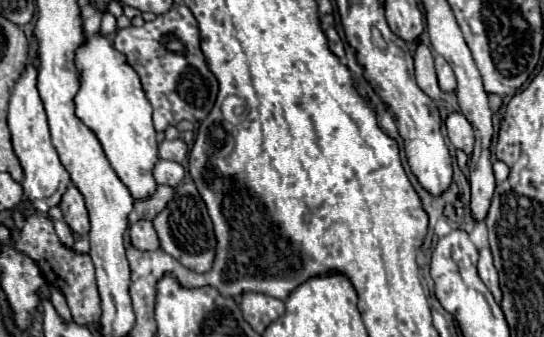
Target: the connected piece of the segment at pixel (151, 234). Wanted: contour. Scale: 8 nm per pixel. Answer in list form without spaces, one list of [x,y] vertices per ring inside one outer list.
[[[138,221],[130,225],[130,241],[136,249],[142,249],[142,251],[156,251],[160,247],[152,221]]]

